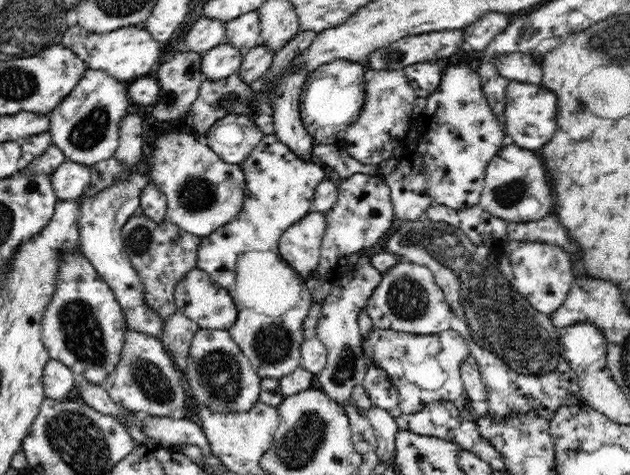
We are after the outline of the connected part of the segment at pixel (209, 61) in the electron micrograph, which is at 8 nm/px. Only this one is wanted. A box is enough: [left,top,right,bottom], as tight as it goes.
[202,42,243,81]

